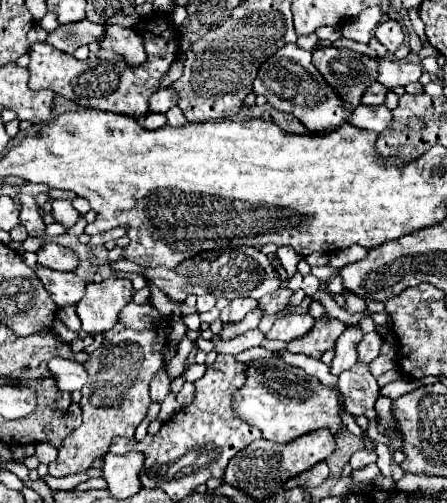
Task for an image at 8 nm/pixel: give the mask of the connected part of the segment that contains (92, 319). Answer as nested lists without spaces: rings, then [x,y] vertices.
[[[103,279],[101,283],[89,283],[85,297],[77,303],[77,315],[85,333],[109,331],[117,321],[121,309],[131,303],[135,287],[129,279]]]

